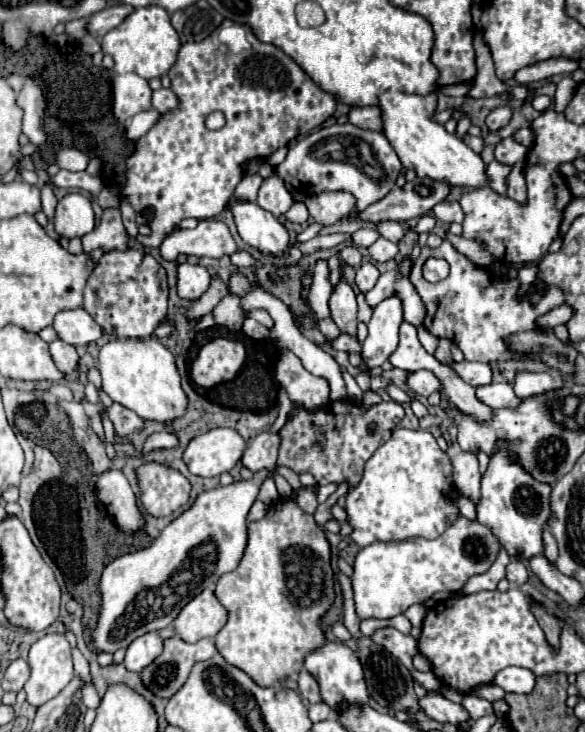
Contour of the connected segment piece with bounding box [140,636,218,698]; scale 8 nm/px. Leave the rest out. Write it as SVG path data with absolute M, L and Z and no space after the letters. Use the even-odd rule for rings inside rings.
M172 636L164 640L164 652L142 670L142 682L154 694L170 698L182 688L194 662L208 660L216 652L218 650L212 638L202 638L194 644L188 644L180 640L180 636Z

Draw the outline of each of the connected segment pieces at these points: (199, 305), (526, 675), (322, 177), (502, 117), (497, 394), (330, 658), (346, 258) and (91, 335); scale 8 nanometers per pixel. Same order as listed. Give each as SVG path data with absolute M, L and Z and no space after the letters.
M214 274L214 276L212 276L212 282L210 282L210 288L200 296L198 302L194 302L194 306L188 310L188 318L200 320L200 316L208 314L224 296L228 296L228 288L226 288L226 284L220 280L220 276Z
M510 666L504 668L496 674L494 682L504 690L504 692L514 692L514 694L528 694L536 686L536 674L528 672L526 668Z
M334 124L320 128L308 134L304 140L296 142L290 148L286 160L276 166L276 174L282 176L298 192L308 190L306 196L330 190L352 192L358 200L356 208L352 210L352 214L356 214L372 202L384 198L394 188L400 168L400 158L382 132L362 130L354 124Z
M502 106L502 108L496 108L488 114L486 118L486 126L490 132L496 132L500 128L504 128L508 122L510 122L510 116L512 116L512 108L510 106Z
M504 382L478 386L476 396L492 408L516 408L516 404L520 404L520 398L514 394L512 384L504 384Z
M328 640L320 650L306 656L304 668L312 672L312 676L316 676L316 682L320 684L322 702L326 702L332 708L334 716L340 716L340 712L346 706L364 706L368 702L368 688L366 688L362 664L356 652L350 650L348 646Z
M354 244L344 246L344 248L340 250L340 258L342 258L342 262L348 264L348 266L360 266L360 262L362 262L362 254L360 254L358 246L354 246Z
M84 308L58 312L52 326L58 332L60 340L72 346L86 346L102 336L102 328L94 322L94 318Z

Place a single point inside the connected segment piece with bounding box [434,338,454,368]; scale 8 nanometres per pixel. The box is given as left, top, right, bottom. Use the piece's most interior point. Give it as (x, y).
(442, 353)

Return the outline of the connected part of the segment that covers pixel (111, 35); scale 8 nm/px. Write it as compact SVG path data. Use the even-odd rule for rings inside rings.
M156 6L136 8L120 26L110 30L102 38L102 52L114 58L114 72L134 72L146 80L166 76L172 64L176 64L176 56L180 48L182 42L170 24L168 12Z

